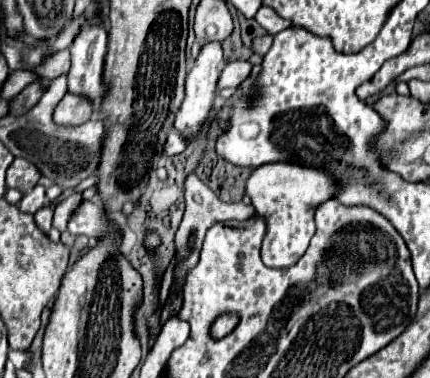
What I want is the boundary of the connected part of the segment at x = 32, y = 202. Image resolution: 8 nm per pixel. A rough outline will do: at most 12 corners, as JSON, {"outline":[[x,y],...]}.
{"outline":[[35,185],[19,201],[23,213],[45,205],[45,187]]}

